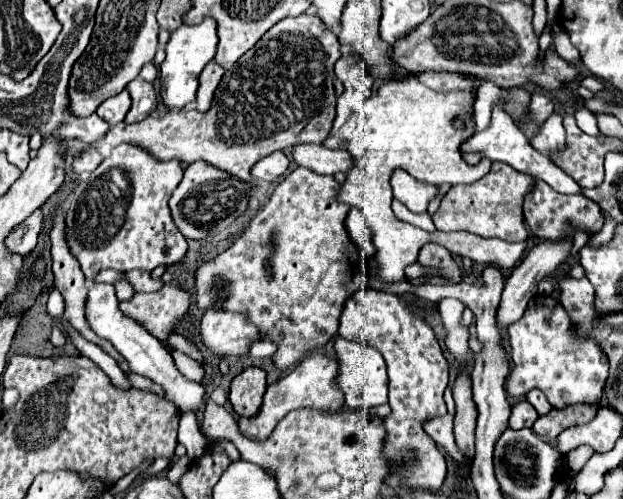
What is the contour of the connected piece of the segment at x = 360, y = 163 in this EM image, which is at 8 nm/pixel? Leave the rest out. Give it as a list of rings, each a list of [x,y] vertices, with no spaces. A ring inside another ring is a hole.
[[[418,71],[418,73],[408,73],[408,77],[400,77],[400,79],[388,79],[382,83],[382,87],[378,89],[376,97],[368,97],[364,101],[364,109],[360,113],[360,123],[364,123],[364,129],[360,133],[360,137],[348,147],[348,151],[352,153],[356,165],[352,167],[352,171],[346,177],[346,183],[342,185],[340,193],[338,193],[338,201],[344,201],[352,207],[360,207],[366,215],[366,225],[374,235],[374,245],[378,249],[376,253],[376,263],[378,263],[378,271],[374,275],[378,275],[382,281],[400,281],[404,279],[404,267],[416,263],[416,257],[422,249],[422,245],[426,243],[438,243],[442,247],[446,247],[452,255],[460,255],[460,257],[468,257],[480,265],[498,265],[500,269],[512,269],[526,253],[526,243],[508,243],[502,239],[480,239],[476,235],[458,231],[458,233],[440,233],[440,231],[422,231],[414,225],[402,223],[400,219],[396,219],[396,215],[392,213],[390,201],[392,201],[392,187],[390,187],[390,177],[396,169],[402,169],[406,173],[410,173],[416,181],[422,183],[430,183],[430,185],[442,185],[442,183],[474,183],[480,177],[484,177],[491,169],[492,162],[483,158],[477,165],[468,165],[462,155],[460,155],[460,143],[466,137],[474,135],[474,101],[476,101],[476,79],[466,77],[462,73],[450,73],[450,71]],[[454,117],[460,117],[464,121],[464,127],[458,129],[454,127]]]

